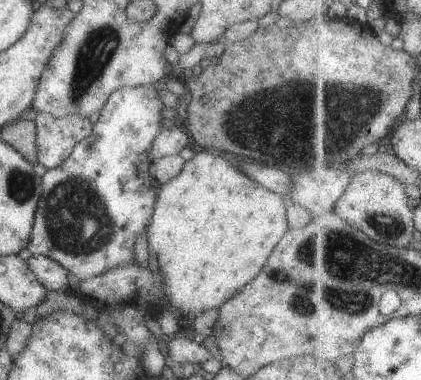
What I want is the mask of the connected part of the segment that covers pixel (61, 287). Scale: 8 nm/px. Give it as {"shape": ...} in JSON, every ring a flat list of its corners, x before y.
{"shape":[[32,255,26,261,36,278,49,291,68,291,68,271,53,258,44,255]]}

